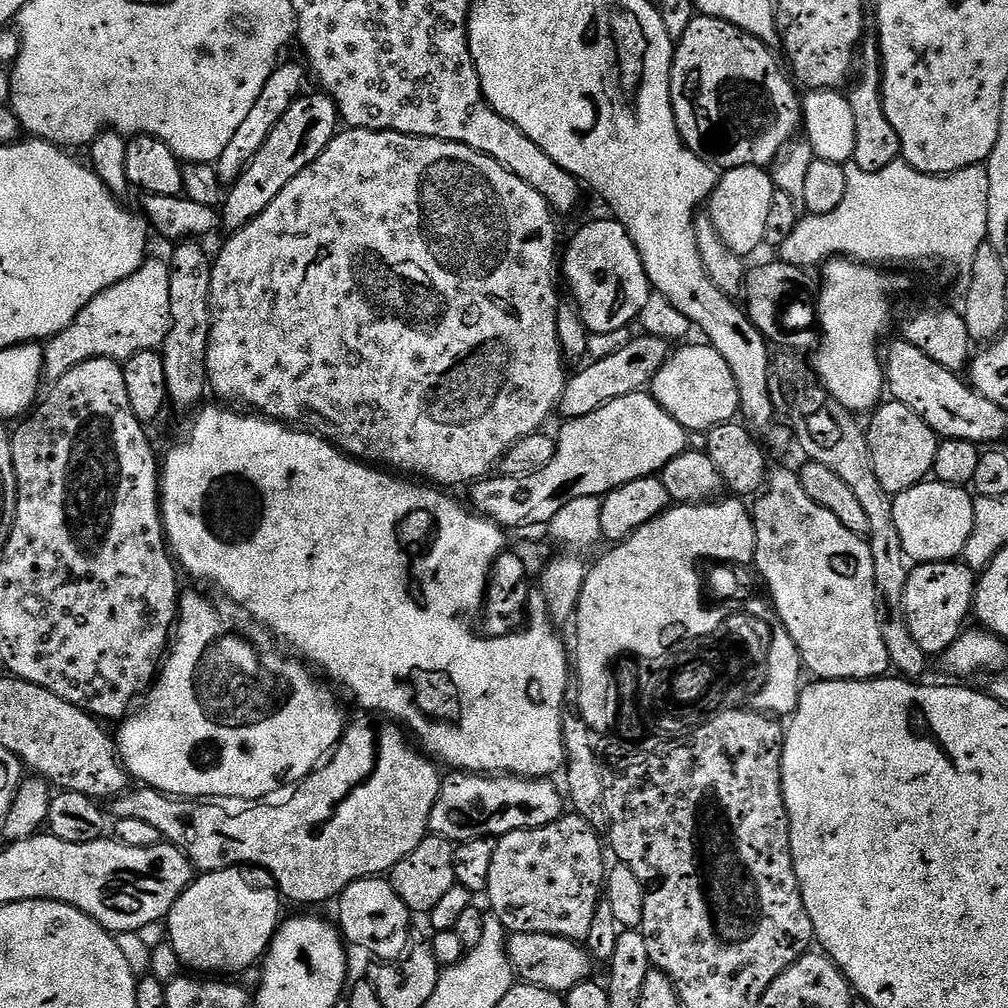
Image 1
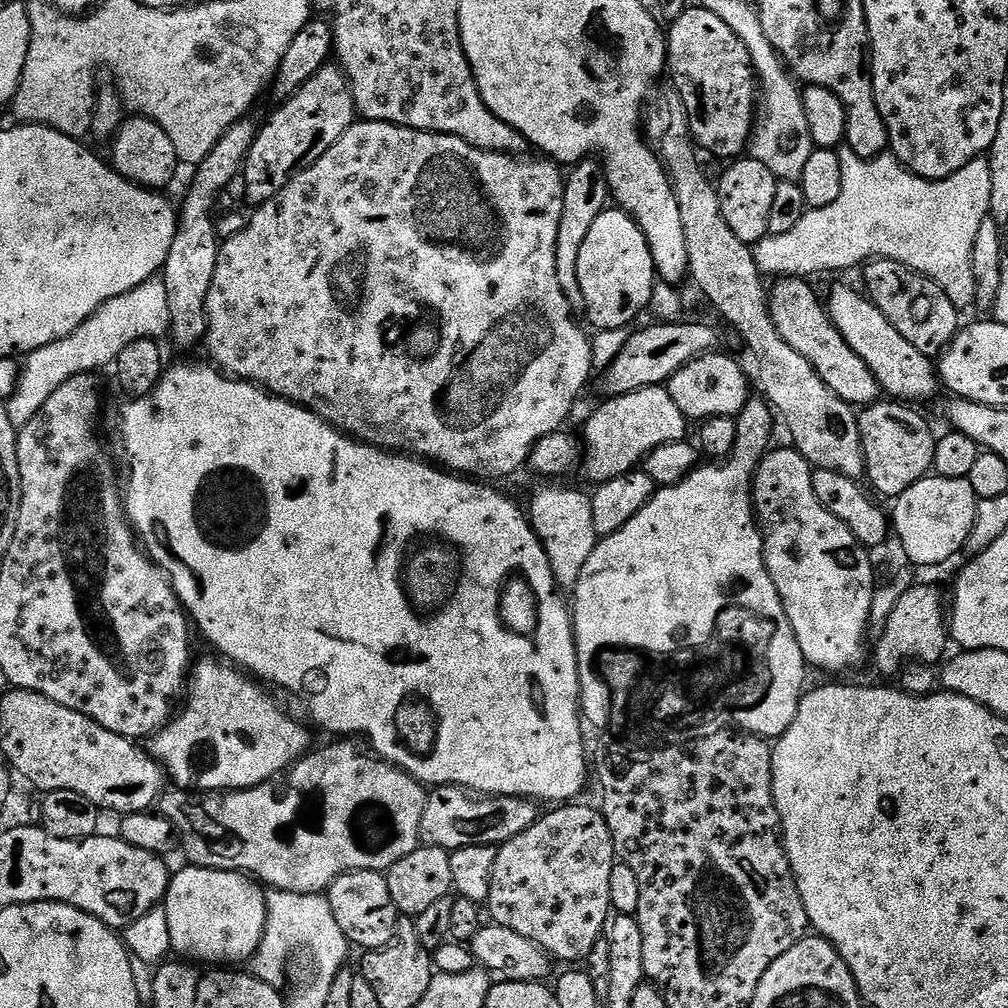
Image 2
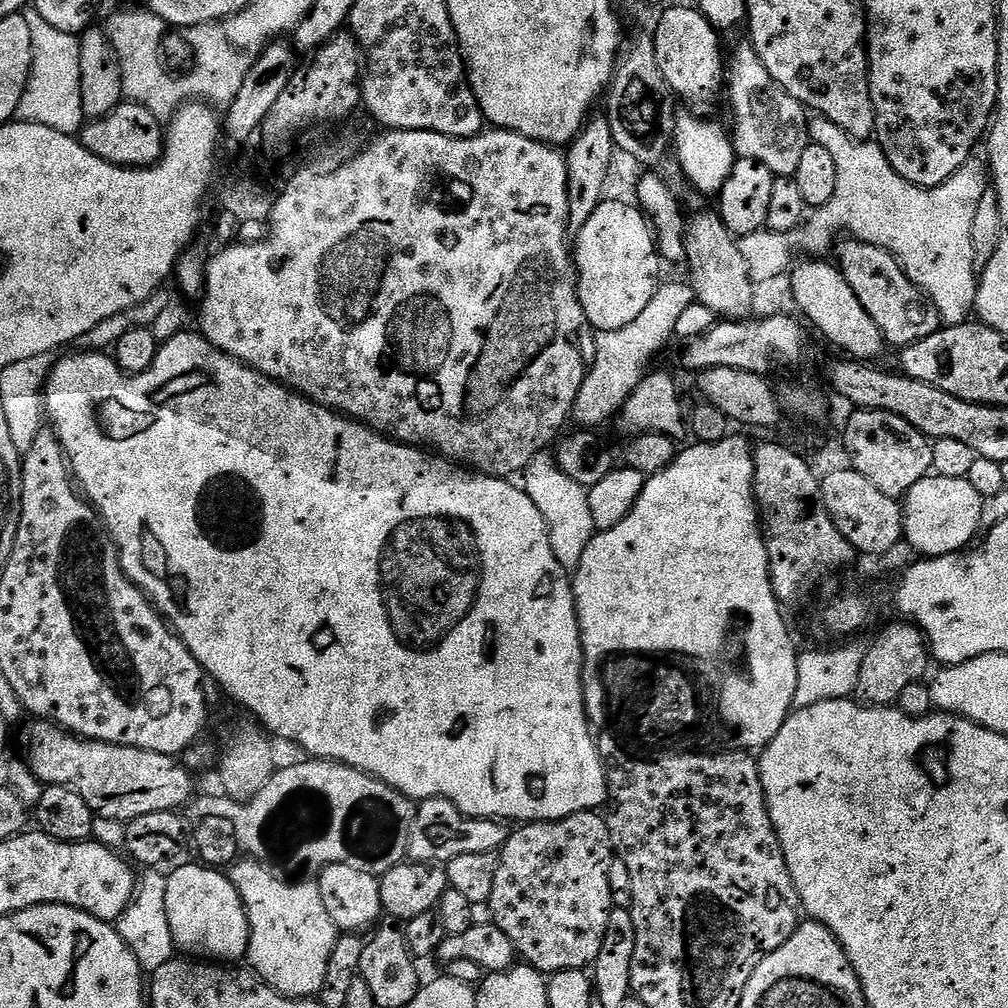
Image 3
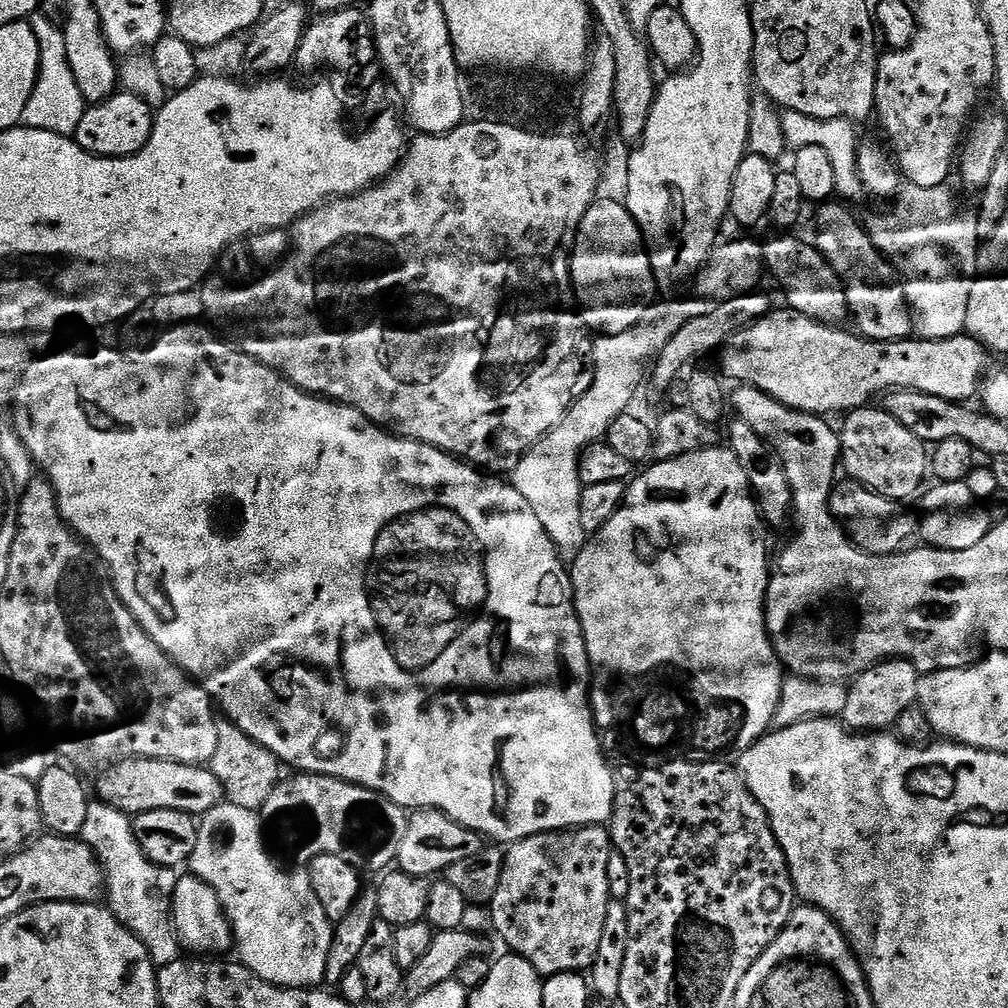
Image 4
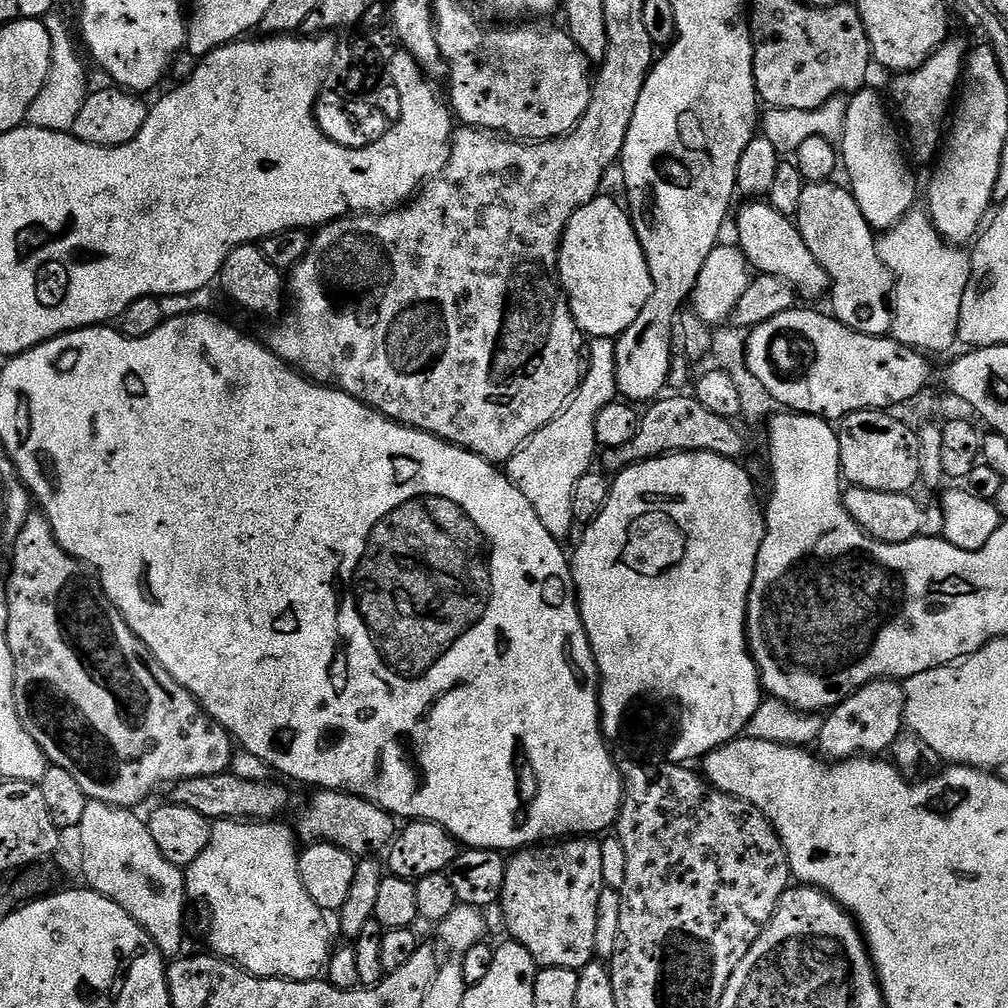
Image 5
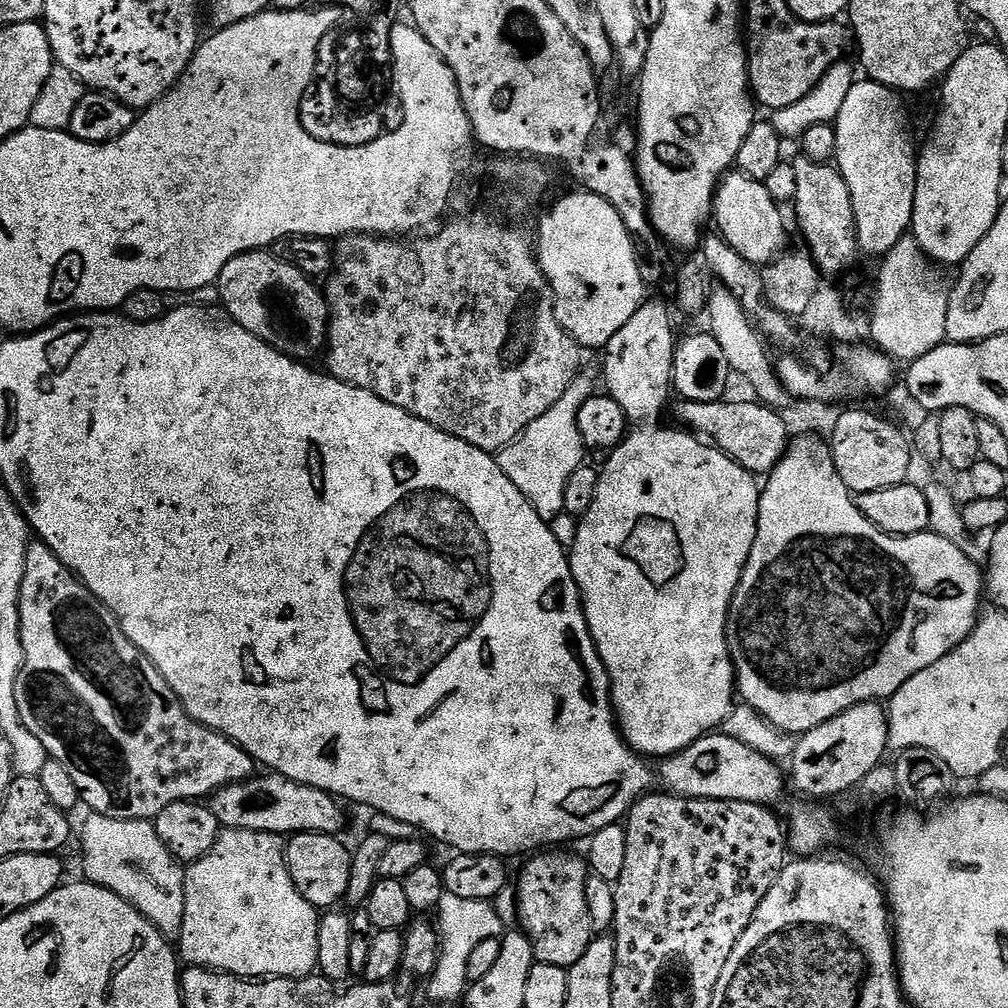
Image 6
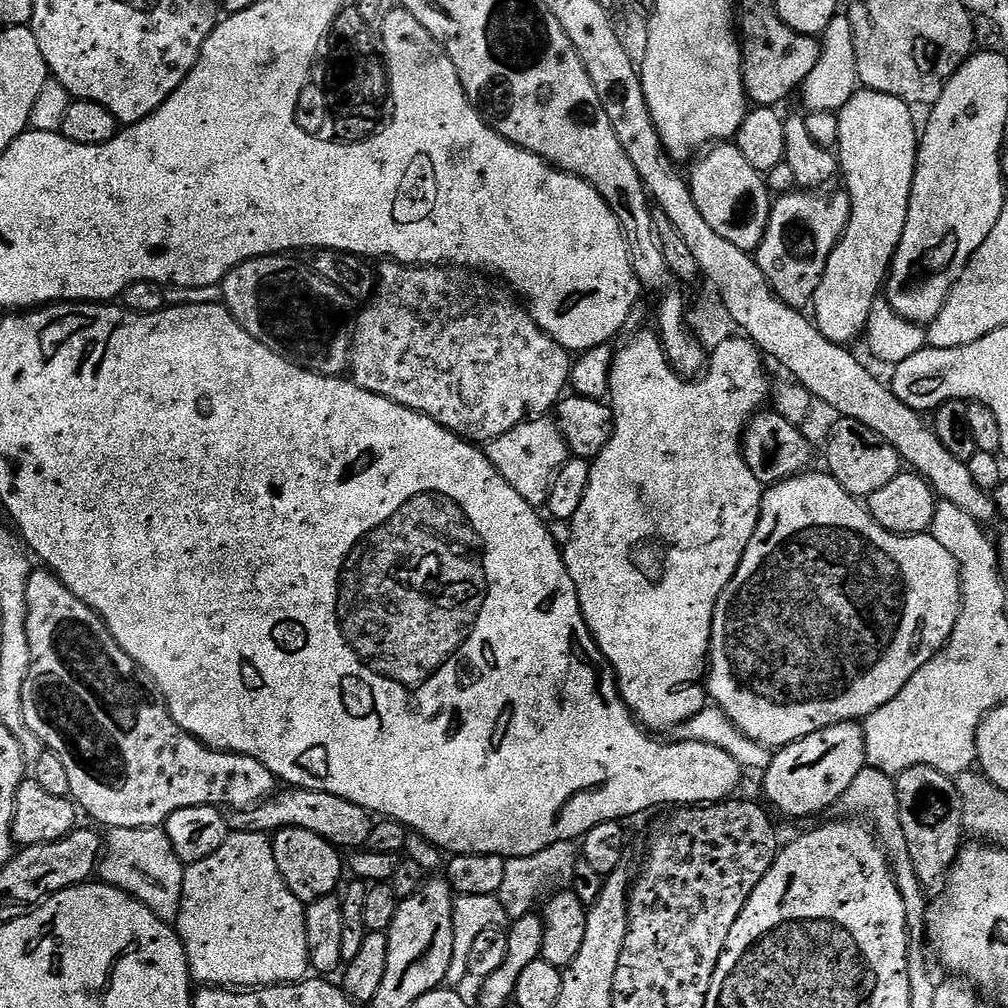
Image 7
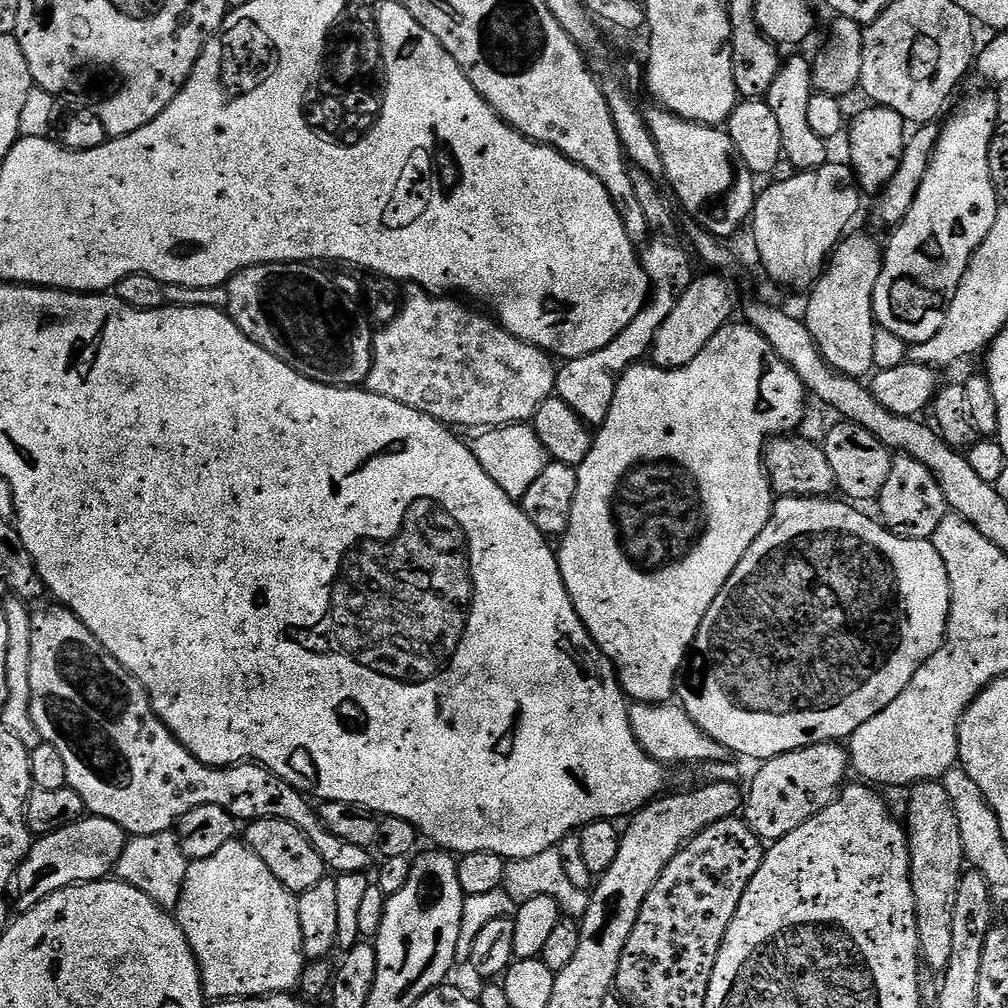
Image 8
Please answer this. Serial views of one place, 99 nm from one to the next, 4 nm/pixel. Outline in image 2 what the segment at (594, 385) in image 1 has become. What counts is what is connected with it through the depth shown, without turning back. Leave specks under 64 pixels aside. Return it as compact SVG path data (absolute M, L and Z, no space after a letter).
M652 322L641 332L633 331L626 346L614 358L609 368L603 369L604 396L611 398L622 394L634 394L634 390L667 385L668 379L682 366L700 356L707 356L721 347L720 336L708 324L684 324L685 322Z

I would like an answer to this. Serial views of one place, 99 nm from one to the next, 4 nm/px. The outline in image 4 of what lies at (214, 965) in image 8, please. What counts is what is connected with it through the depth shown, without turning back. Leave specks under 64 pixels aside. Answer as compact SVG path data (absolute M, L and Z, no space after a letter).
M227 802L214 806L199 821L198 842L186 868L218 894L232 925L235 955L251 975L279 988L315 989L324 984L334 924L322 910L307 871L287 872L268 853L264 836L266 840L259 811Z

